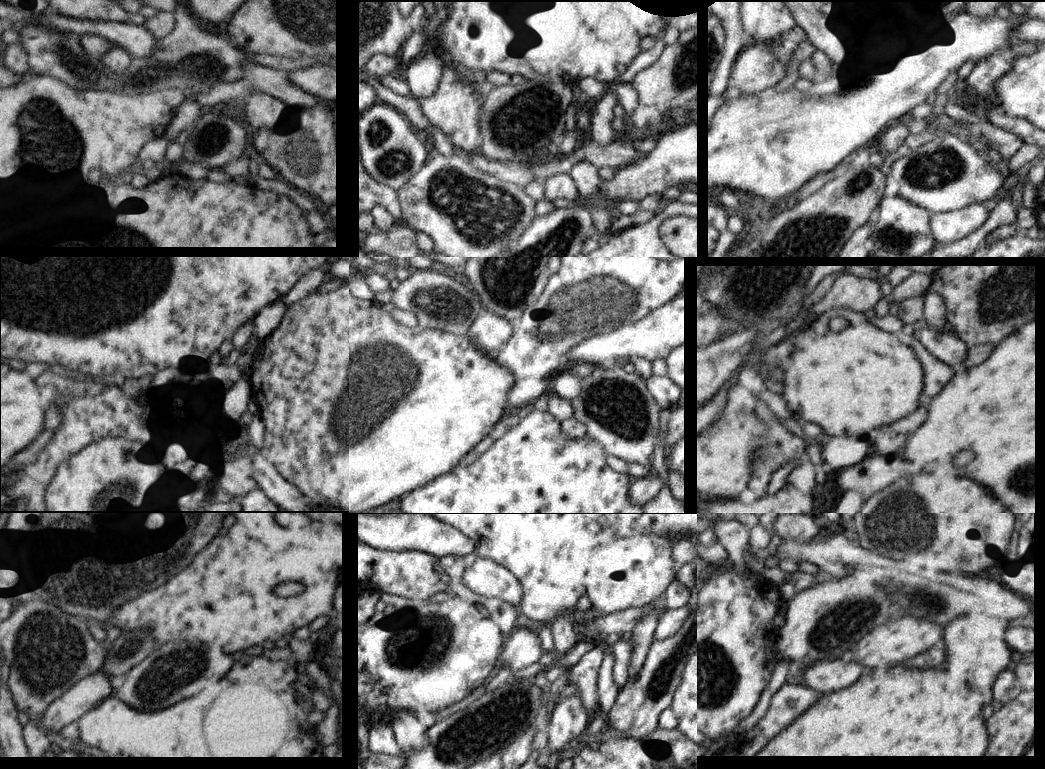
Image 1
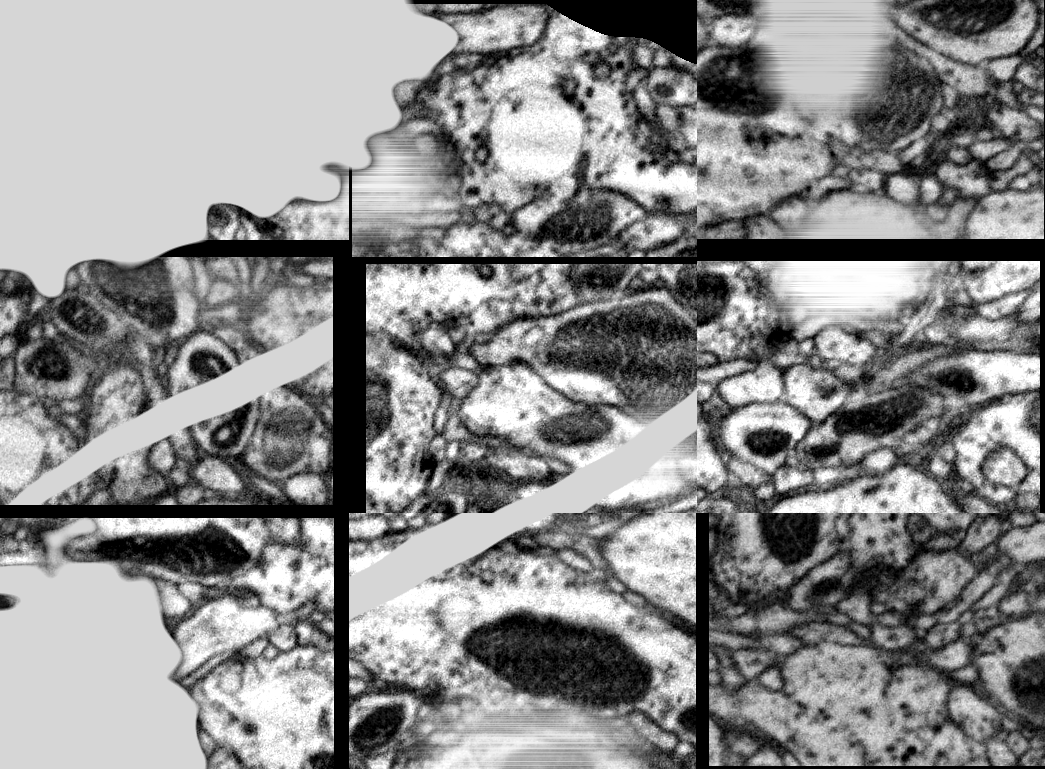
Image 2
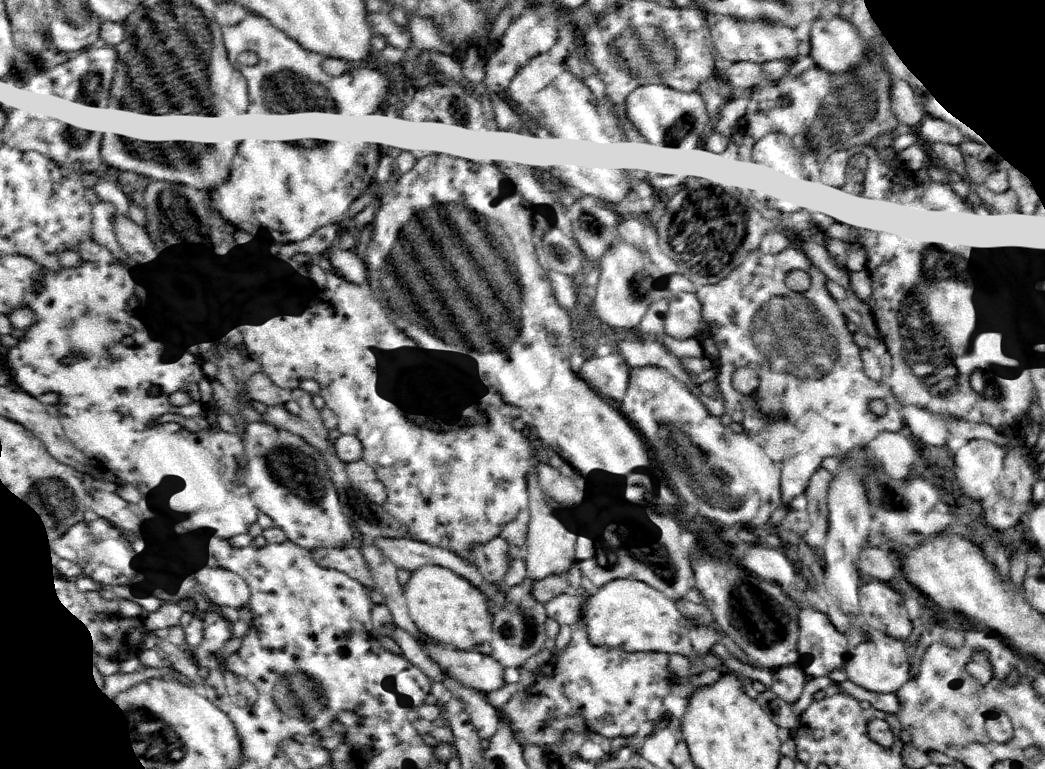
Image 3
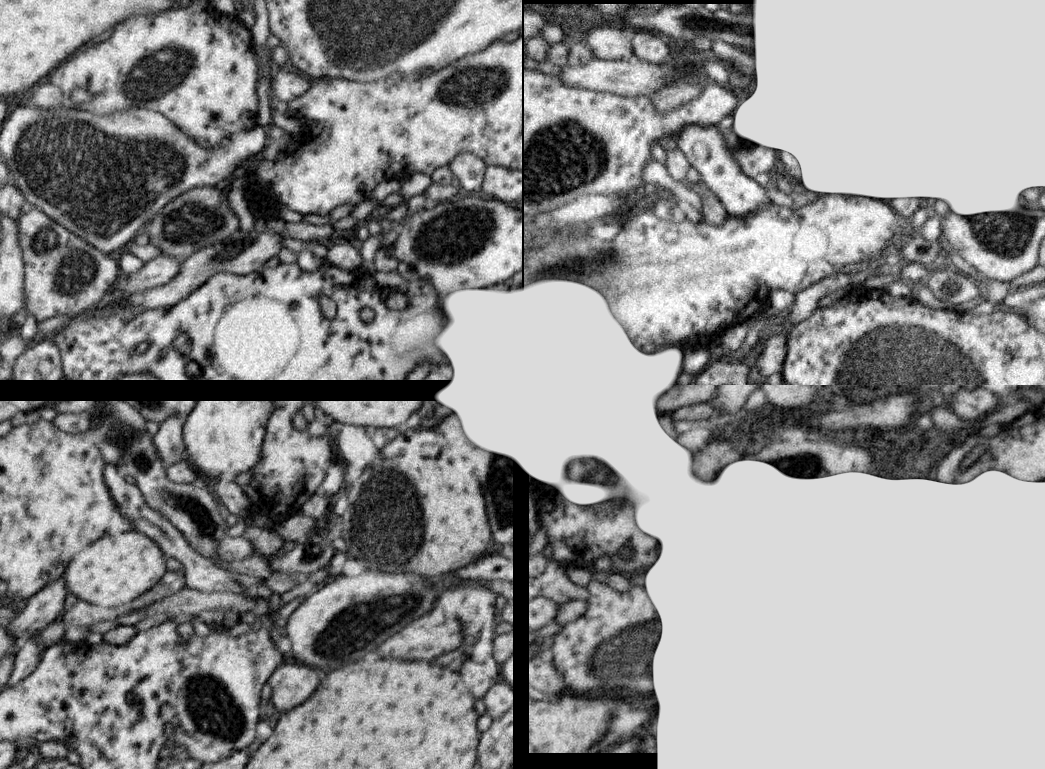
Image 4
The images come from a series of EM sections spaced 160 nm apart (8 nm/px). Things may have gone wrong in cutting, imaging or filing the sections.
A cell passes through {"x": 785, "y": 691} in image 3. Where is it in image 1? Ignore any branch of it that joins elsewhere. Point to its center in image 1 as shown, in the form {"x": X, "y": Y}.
{"x": 860, "y": 296}

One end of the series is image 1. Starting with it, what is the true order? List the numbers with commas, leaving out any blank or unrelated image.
1, 2, 4, 3

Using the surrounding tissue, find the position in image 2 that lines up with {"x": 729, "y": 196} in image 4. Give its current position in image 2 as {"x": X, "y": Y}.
{"x": 409, "y": 690}

